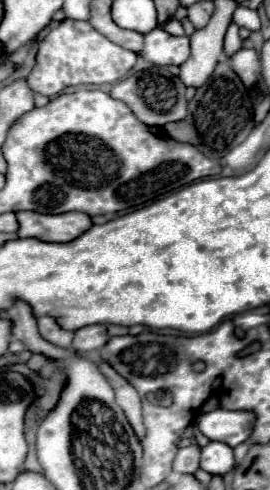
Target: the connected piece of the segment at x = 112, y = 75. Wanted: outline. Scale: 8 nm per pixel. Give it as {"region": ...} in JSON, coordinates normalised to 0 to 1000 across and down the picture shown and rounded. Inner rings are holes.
{"region":[[[241,39],[144,84],[130,137],[115,141],[100,169],[115,186],[204,198],[241,178],[270,173],[426,169],[470,153],[470,145],[500,133],[500,120],[507,120],[500,108],[426,92],[419,84],[381,76],[359,59],[344,59],[322,43]]]}

